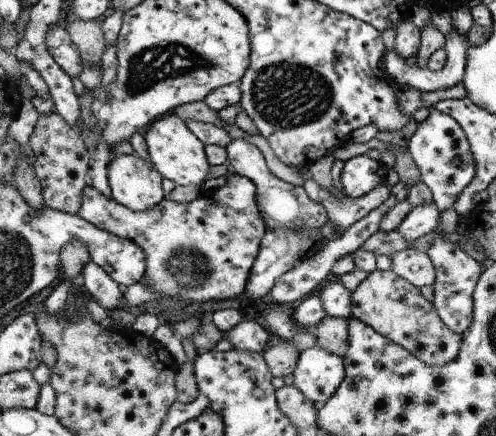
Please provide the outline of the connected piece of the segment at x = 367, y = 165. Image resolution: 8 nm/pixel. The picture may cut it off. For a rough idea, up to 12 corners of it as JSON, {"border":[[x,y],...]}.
{"border":[[370,156],[344,162],[342,191],[361,198],[386,183],[389,167]]}

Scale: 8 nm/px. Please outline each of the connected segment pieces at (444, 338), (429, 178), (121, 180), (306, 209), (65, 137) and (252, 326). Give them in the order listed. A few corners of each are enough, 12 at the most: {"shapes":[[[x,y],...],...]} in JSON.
{"shapes":[[[377,269],[352,292],[351,318],[430,369],[461,335],[418,287]],[[434,107],[407,147],[441,216],[474,180],[470,144]],[[135,153],[108,166],[113,200],[134,212],[166,199],[152,162]],[[243,138],[225,147],[230,169],[257,189],[266,228],[327,223],[303,186],[276,178],[262,152]],[[56,112],[30,136],[45,206],[80,212],[90,156]],[[246,318],[225,334],[234,350],[263,354],[271,337]]]}

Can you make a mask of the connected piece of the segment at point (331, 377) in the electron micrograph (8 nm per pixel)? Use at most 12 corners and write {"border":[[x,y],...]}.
{"border":[[314,346],[301,352],[293,386],[314,404],[336,393],[344,358]]}

